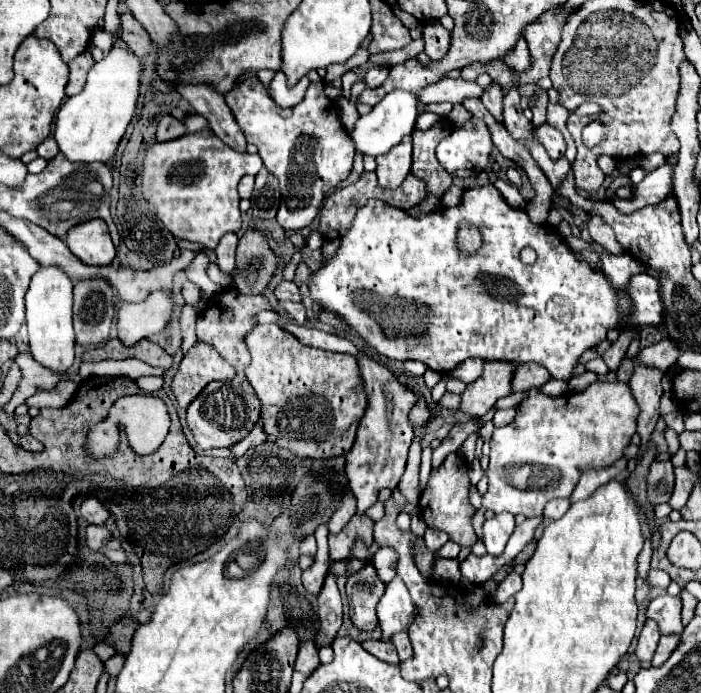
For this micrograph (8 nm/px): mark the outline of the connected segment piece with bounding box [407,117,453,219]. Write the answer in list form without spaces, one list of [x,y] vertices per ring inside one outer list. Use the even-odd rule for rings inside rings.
[[[443,117],[437,123],[433,123],[427,131],[415,131],[413,133],[413,165],[411,165],[411,173],[417,179],[425,181],[427,195],[429,195],[419,205],[407,209],[407,213],[411,217],[415,217],[415,219],[421,219],[427,213],[433,213],[435,209],[439,209],[443,193],[453,183],[451,175],[439,165],[439,161],[435,157],[437,143],[441,139],[445,139],[451,131],[453,131],[453,123]]]

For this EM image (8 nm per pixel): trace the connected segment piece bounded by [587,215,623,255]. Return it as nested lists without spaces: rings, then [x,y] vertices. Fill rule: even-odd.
[[[587,215],[587,227],[589,227],[591,239],[597,245],[601,245],[603,249],[607,249],[611,255],[621,255],[623,253],[619,241],[615,239],[613,229],[599,215]]]

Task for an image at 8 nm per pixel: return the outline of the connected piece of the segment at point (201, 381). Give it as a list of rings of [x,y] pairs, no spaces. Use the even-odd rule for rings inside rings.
[[[197,343],[181,361],[175,377],[173,377],[173,393],[181,405],[181,409],[187,409],[189,401],[193,401],[201,389],[215,381],[215,379],[233,379],[235,371],[231,371],[231,365],[219,357],[219,353],[207,345]]]

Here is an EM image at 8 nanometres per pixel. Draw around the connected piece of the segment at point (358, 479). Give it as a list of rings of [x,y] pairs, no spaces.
[[[367,355],[359,357],[359,367],[363,373],[363,385],[369,397],[369,407],[361,419],[357,439],[353,449],[345,455],[347,467],[345,473],[349,477],[349,489],[357,497],[357,513],[365,513],[377,501],[377,493],[383,487],[397,487],[405,463],[407,463],[407,449],[413,441],[413,427],[409,423],[409,411],[417,405],[415,391],[407,385],[399,383],[393,373],[369,359]]]

